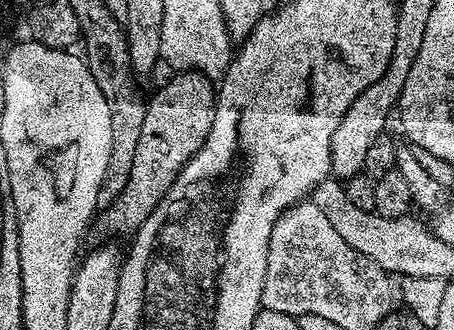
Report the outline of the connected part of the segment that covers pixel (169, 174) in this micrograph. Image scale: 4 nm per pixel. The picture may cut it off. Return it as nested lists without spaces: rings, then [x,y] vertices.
[[[179,70],[168,84],[163,84],[151,100],[146,101],[145,122],[141,122],[141,138],[137,154],[133,154],[133,170],[125,190],[102,213],[103,224],[111,232],[134,233],[145,218],[163,200],[171,183],[205,142],[213,126],[217,88],[200,72]]]

